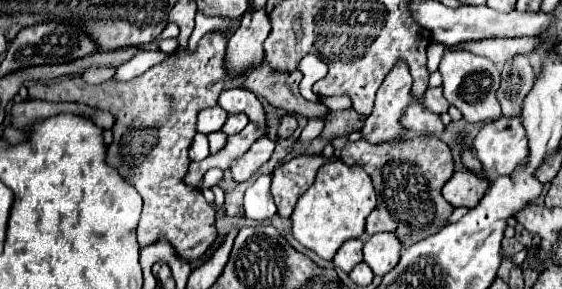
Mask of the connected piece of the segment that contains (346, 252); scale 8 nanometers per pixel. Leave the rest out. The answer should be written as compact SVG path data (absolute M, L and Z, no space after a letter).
M360 237L344 243L344 245L336 251L332 263L334 263L336 267L340 267L344 273L350 273L350 271L362 261L362 245L364 245L364 241L362 241Z

